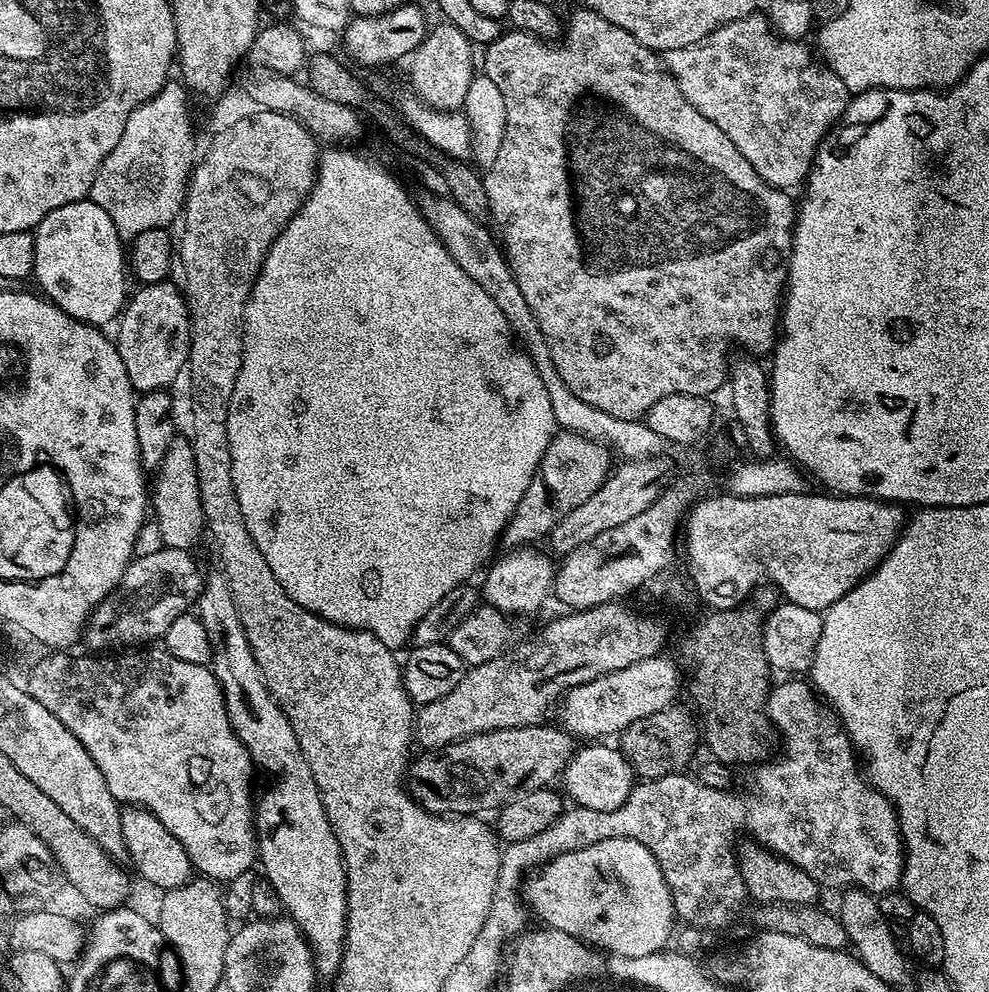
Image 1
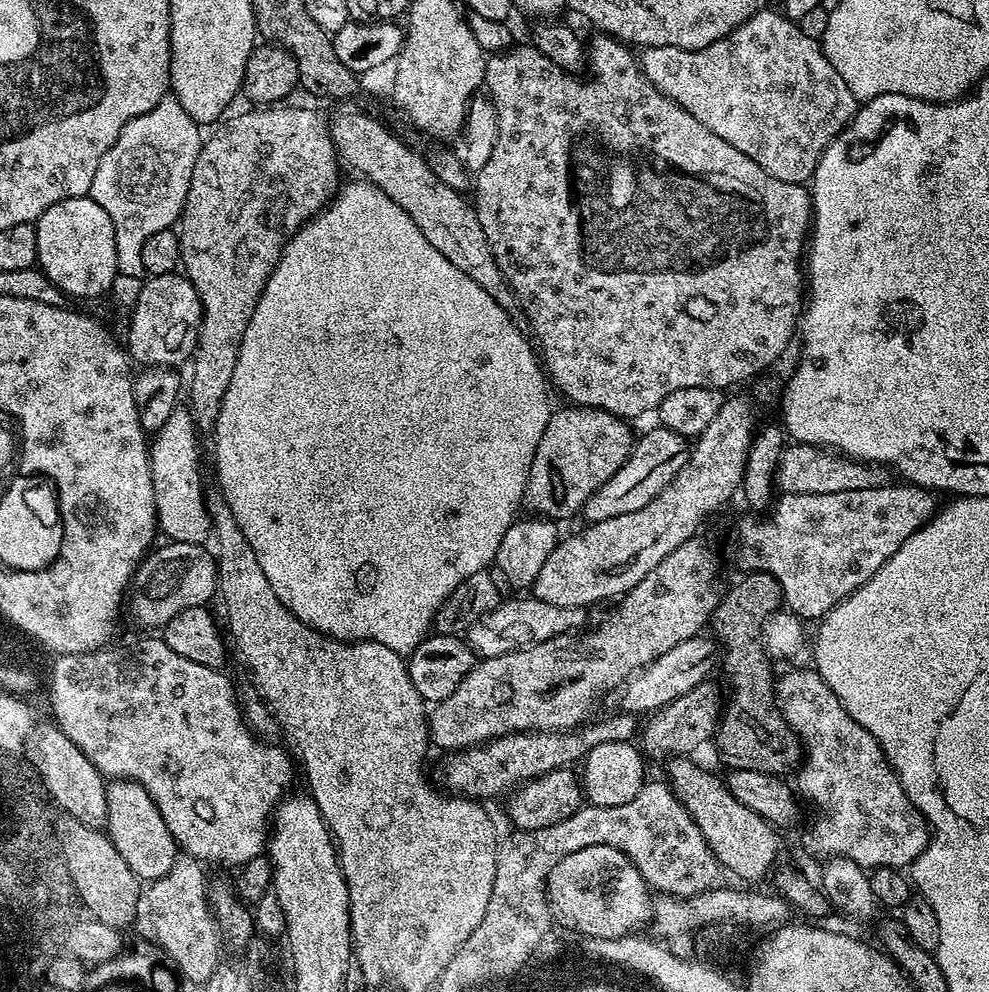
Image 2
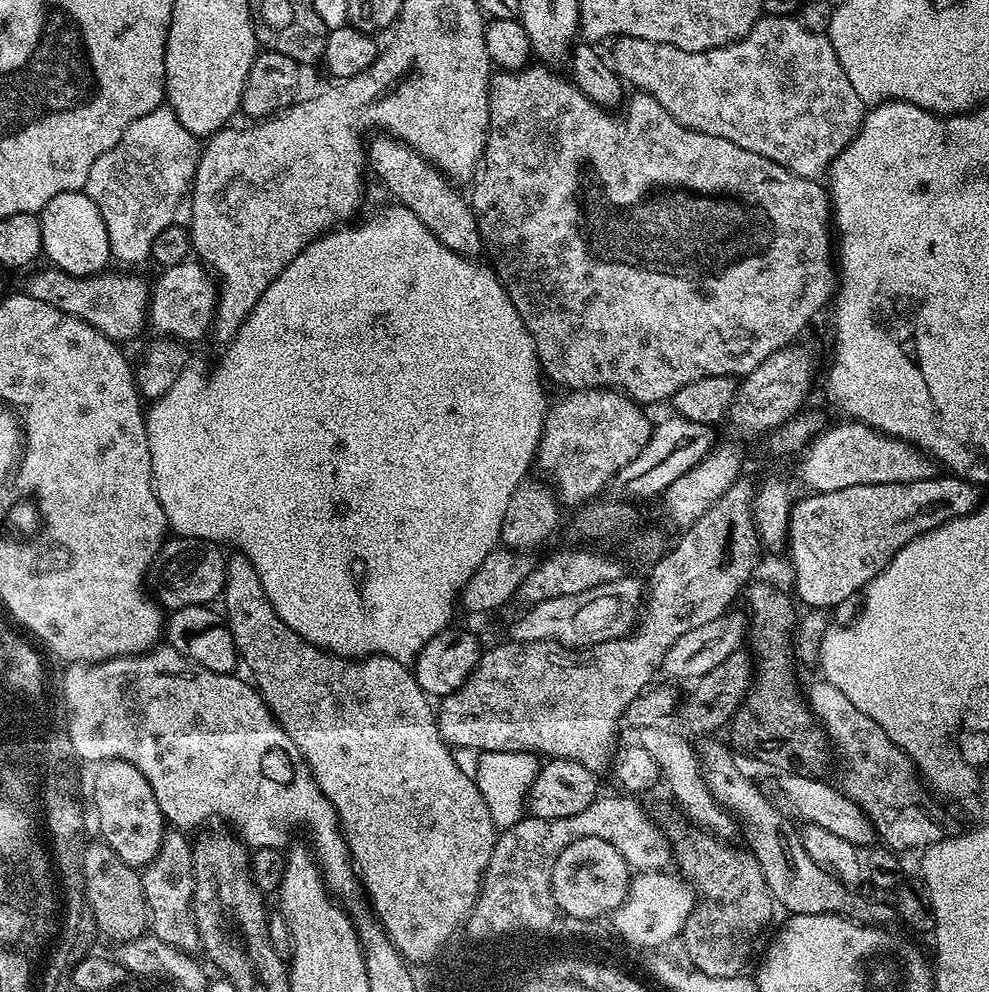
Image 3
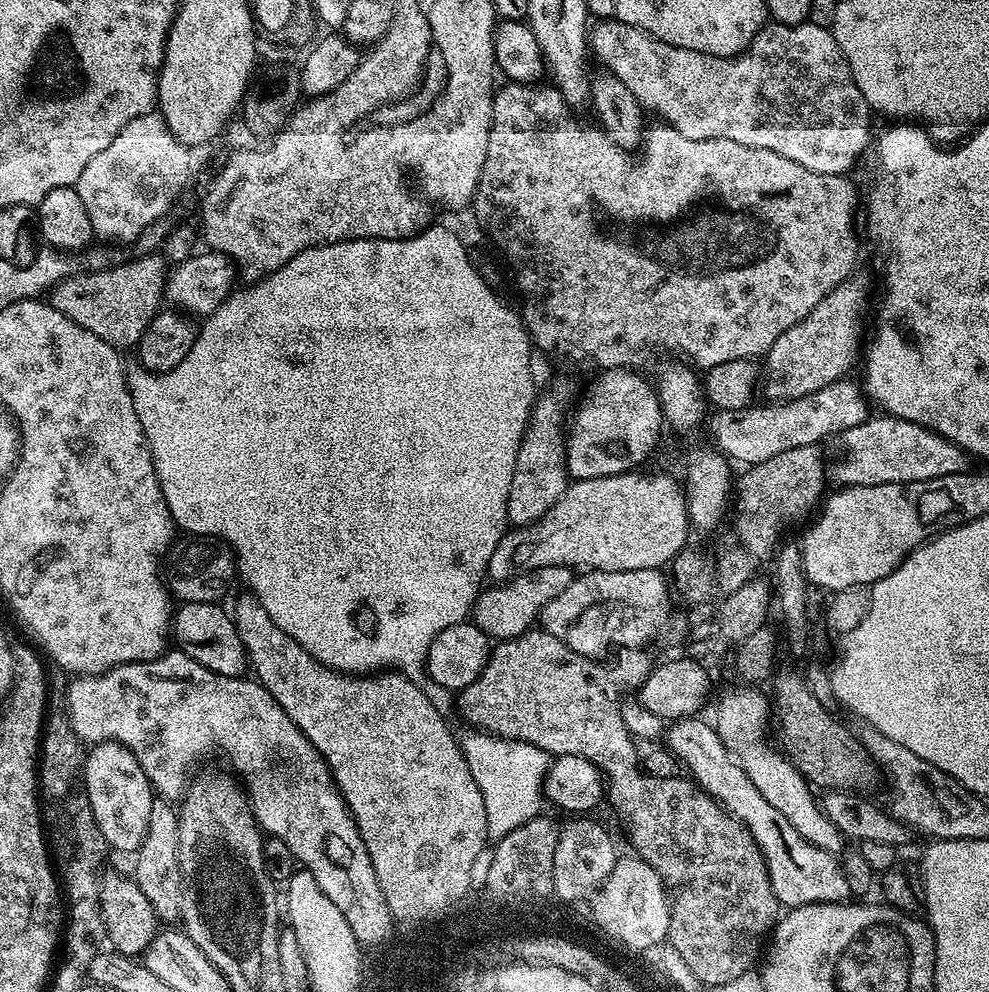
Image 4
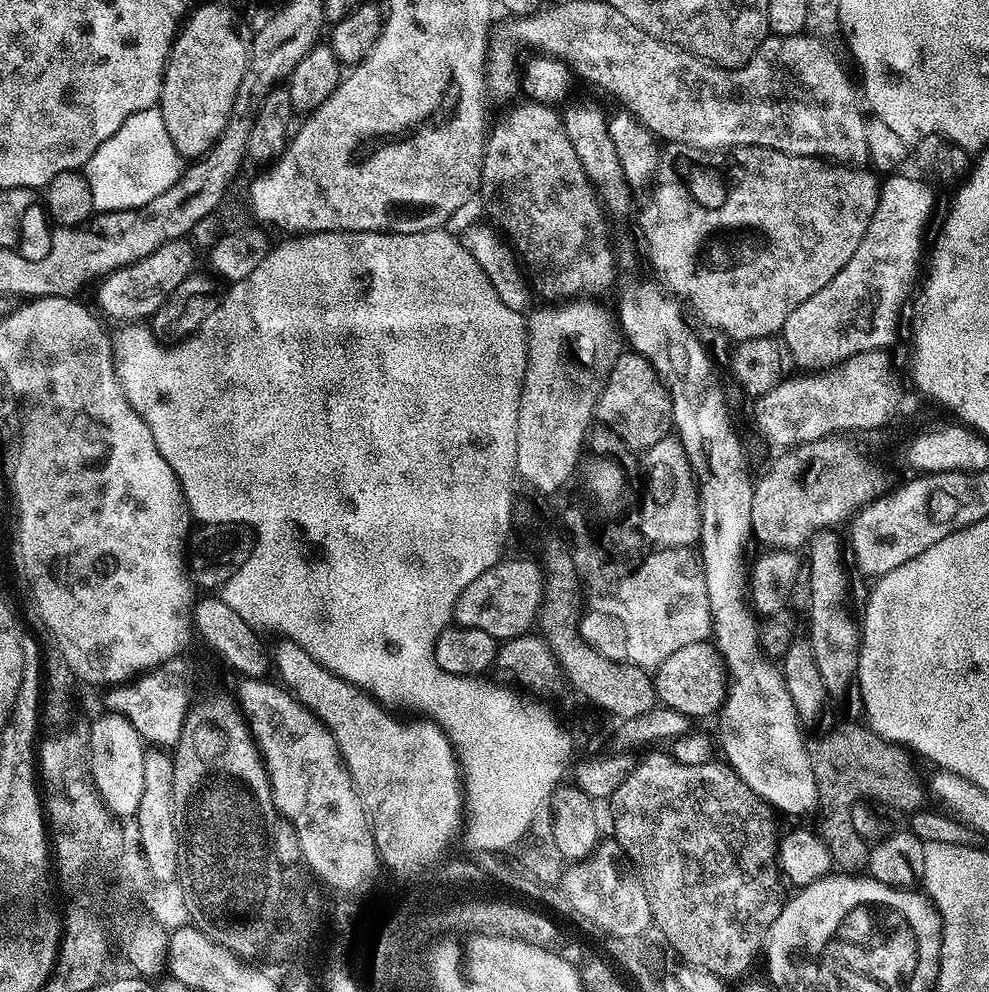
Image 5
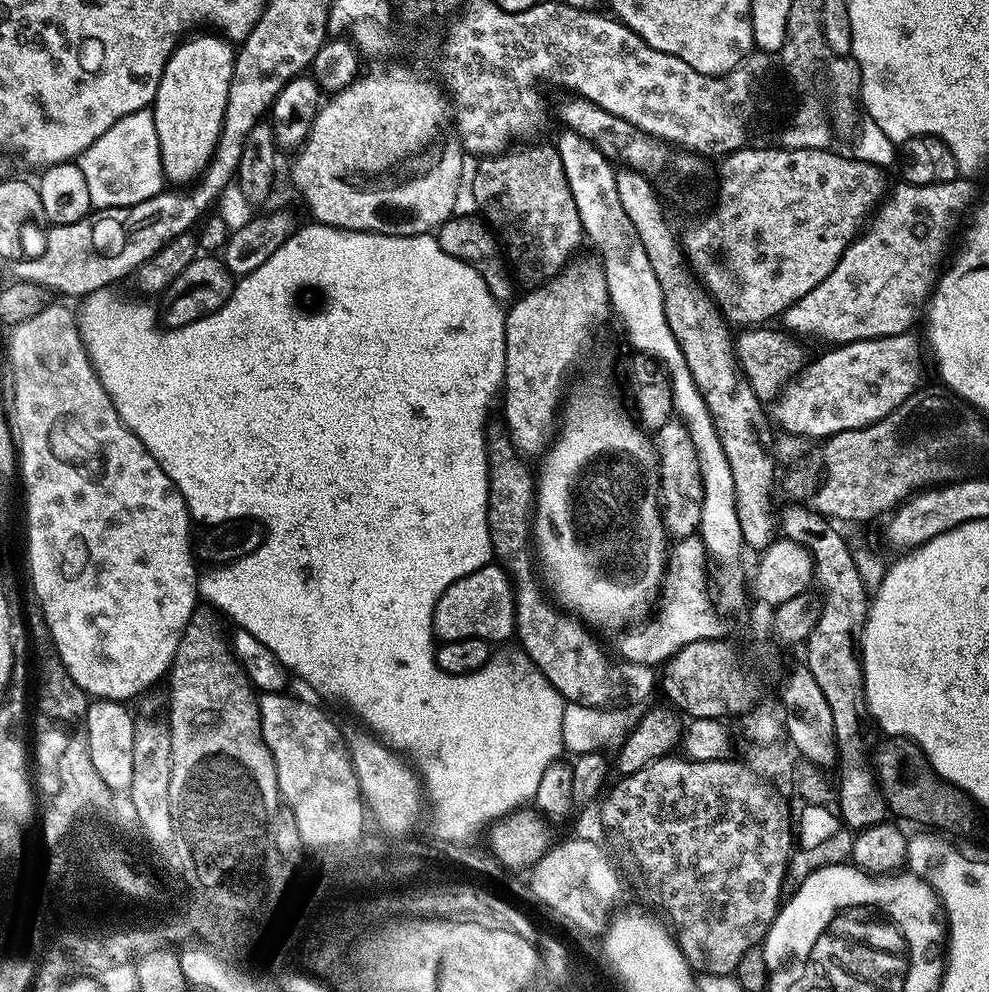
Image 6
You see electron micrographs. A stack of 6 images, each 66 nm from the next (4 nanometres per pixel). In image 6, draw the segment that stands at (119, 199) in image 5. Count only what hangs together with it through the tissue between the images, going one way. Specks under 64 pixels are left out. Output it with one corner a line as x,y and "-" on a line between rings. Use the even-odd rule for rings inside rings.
148,110
126,114
126,118
114,122
102,138
95,140
80,155
78,163
97,209
131,208
133,204
148,200
166,188
156,117

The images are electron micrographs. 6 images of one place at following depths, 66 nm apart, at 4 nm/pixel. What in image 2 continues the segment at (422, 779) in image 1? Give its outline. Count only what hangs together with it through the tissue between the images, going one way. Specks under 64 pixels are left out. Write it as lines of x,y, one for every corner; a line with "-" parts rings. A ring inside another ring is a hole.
632,714
619,715
609,720
597,719
566,732
509,732
507,736
499,736
487,744
453,751
445,755
448,757
440,764
440,780
445,784
441,785
452,794
484,798
480,796
507,793
513,786
533,780
536,776
579,765
594,746
602,746
602,742
629,742
633,739
632,735
637,735
637,717

